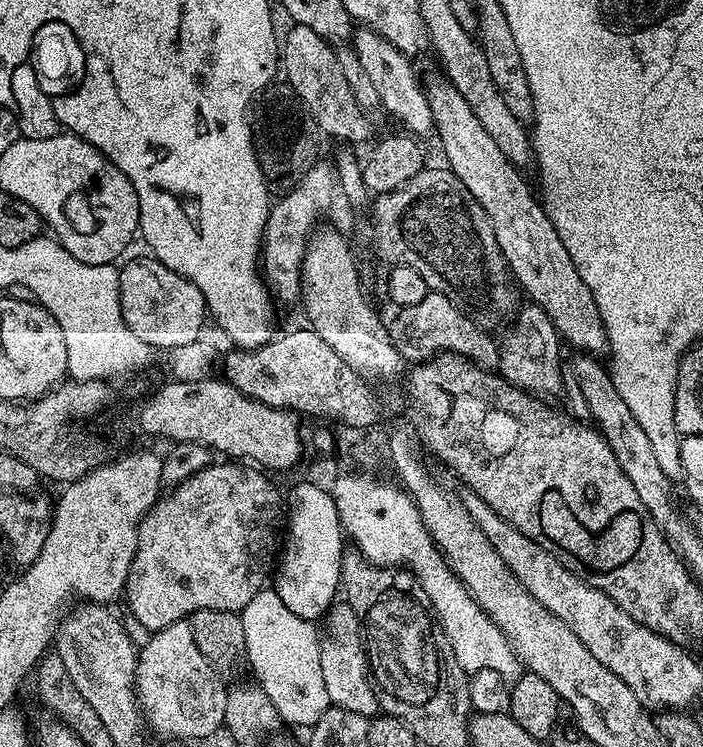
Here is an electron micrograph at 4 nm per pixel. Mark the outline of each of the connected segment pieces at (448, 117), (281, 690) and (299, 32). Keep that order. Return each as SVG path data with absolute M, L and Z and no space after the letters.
M437 74L432 81L427 81L426 93L430 104L434 136L440 139L440 148L448 159L447 167L462 182L462 186L466 186L466 190L470 190L470 194L478 198L478 206L486 210L486 218L490 218L494 226L494 238L502 250L504 261L508 263L508 269L515 281L518 284L520 282L521 286L528 291L528 298L552 319L557 332L567 343L569 340L574 347L580 348L576 350L586 354L607 353L608 339L598 306L586 282L582 282L566 246L562 246L562 238L558 238L558 230L553 226L548 213L544 211L543 203L538 199L537 193L536 196L532 193L531 186L524 181L525 173L515 164L511 164L506 154L502 154L498 142L490 138L486 126L482 126L482 122L470 108L470 102L466 102L466 98L462 98L462 94L443 75Z
M266 586L254 594L254 598L250 598L242 619L247 661L254 664L259 676L258 683L274 702L274 708L278 710L283 723L316 724L330 706L326 681L322 678L321 633L317 625L290 610L272 586Z
M296 24L288 33L282 36L282 68L288 71L287 83L302 98L302 102L308 108L309 117L320 127L321 133L342 138L349 136L352 140L364 140L368 136L368 120L363 116L361 106L356 103L355 96L351 92L349 77L343 72L336 57L337 49L333 47L325 37L319 36L306 25Z

